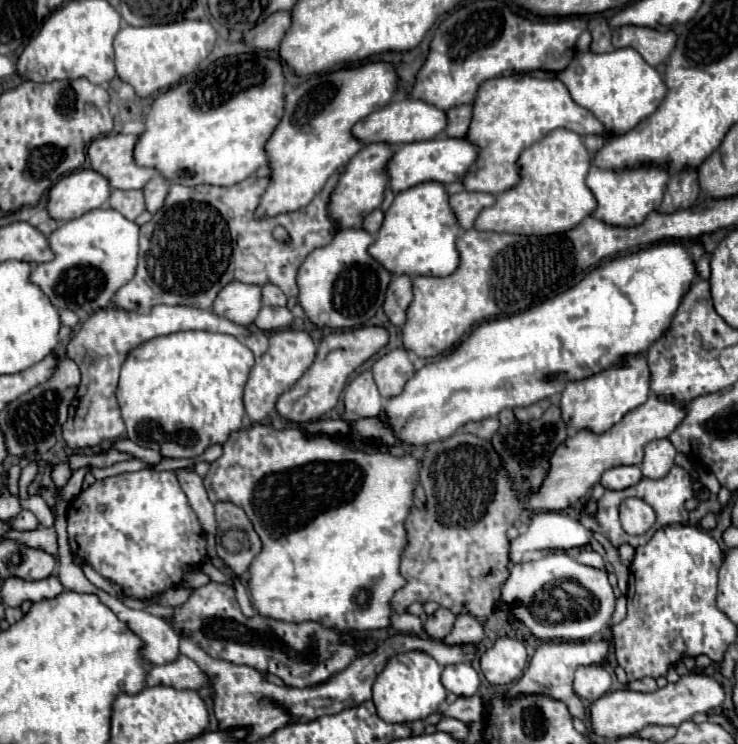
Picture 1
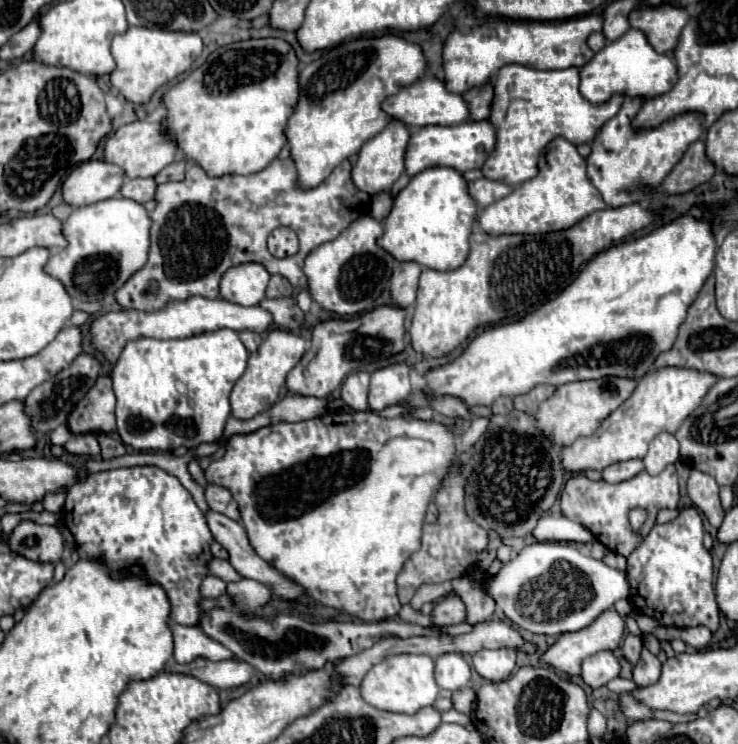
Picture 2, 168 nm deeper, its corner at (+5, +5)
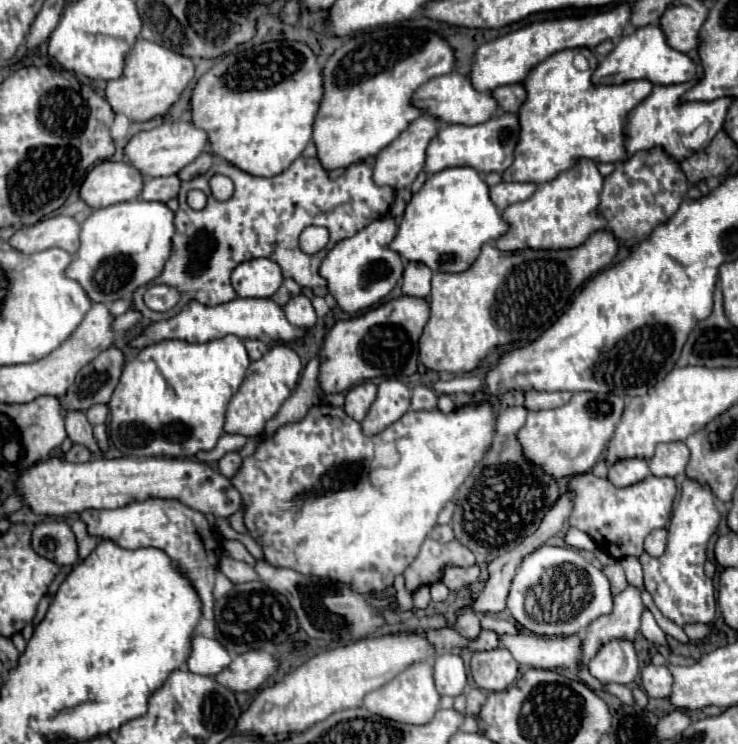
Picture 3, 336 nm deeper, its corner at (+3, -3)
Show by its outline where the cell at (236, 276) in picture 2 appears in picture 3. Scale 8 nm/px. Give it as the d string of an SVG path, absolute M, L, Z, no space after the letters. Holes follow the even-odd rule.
M250 259L232 271L232 287L238 297L268 299L282 285L280 267L270 259Z

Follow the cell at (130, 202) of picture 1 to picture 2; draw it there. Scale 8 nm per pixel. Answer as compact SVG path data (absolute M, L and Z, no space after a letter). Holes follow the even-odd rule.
M148 177L148 179L128 179L124 183L124 187L120 189L120 193L124 197L128 197L128 199L138 201L138 203L146 203L146 201L154 199L156 187L158 185L156 185L156 181L152 177Z

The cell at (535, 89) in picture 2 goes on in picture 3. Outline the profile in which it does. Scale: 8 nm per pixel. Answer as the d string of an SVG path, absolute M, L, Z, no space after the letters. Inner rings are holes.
M590 49L580 51L588 63L590 69L578 71L572 63L576 51L558 51L538 63L534 69L530 69L530 75L522 79L524 91L526 91L526 101L522 103L518 111L518 121L520 121L520 135L518 135L518 145L514 151L514 163L510 169L502 173L502 181L514 181L514 183L546 183L550 179L556 179L562 171L570 169L580 157L592 159L594 163L616 163L622 161L626 151L624 151L624 121L626 115L632 107L636 107L648 93L652 91L652 83L642 79L642 81L626 81L620 85L592 85L590 77L598 65L598 59Z

